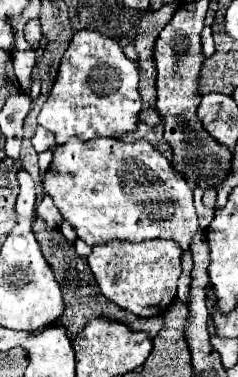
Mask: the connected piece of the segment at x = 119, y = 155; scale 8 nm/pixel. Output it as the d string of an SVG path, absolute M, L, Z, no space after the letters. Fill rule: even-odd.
M71 138L67 144L53 148L51 170L43 176L43 188L55 200L61 216L89 246L107 244L111 240L143 242L151 238L169 238L183 250L189 250L191 238L199 230L191 188L181 174L173 170L169 160L145 140L123 142L113 138L95 138L83 142L79 138Z

